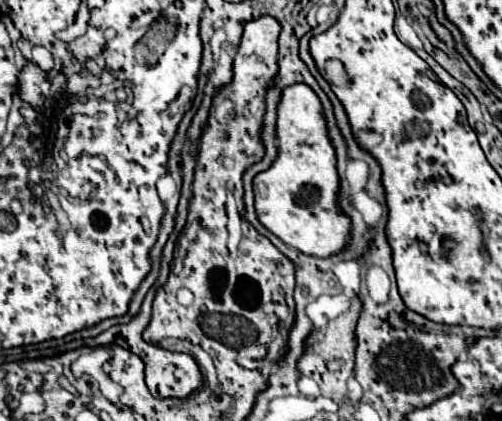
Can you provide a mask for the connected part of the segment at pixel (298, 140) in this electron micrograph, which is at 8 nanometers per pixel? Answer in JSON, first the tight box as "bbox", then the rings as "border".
{"bbox":[253,84,351,258],"border":[[[293,84],[283,90],[277,108],[277,138],[277,160],[253,180],[255,208],[261,224],[303,254],[329,258],[343,252],[351,220],[347,220],[345,212],[339,212],[341,186],[335,168],[335,148],[329,138],[321,100],[307,84]]]}

